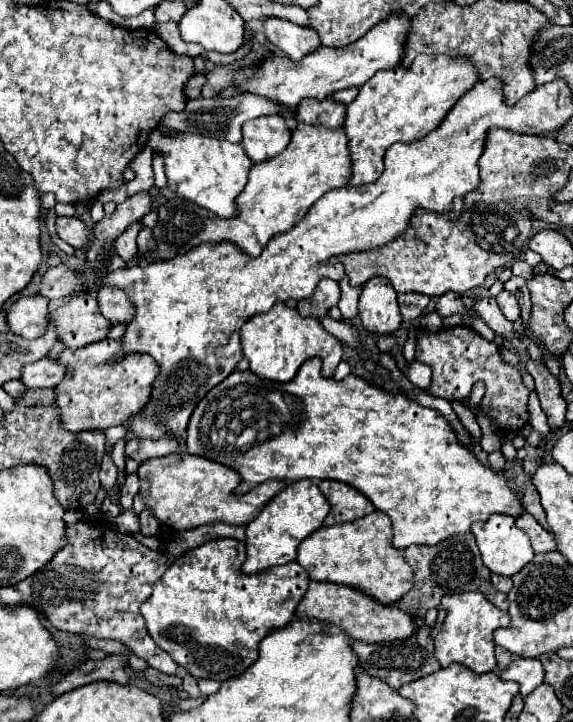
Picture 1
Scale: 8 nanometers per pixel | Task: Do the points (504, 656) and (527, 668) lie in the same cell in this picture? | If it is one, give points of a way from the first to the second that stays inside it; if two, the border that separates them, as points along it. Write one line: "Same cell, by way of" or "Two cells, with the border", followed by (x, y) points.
Two cells, with the border (499, 673), (505, 671), (508, 668), (508, 665), (510, 665), (510, 663), (512, 663), (512, 661), (514, 661), (516, 657)

